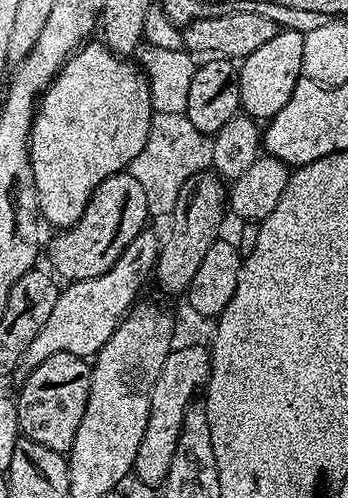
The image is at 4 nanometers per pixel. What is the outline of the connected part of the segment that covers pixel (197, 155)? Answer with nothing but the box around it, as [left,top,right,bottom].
[129,112,212,217]

